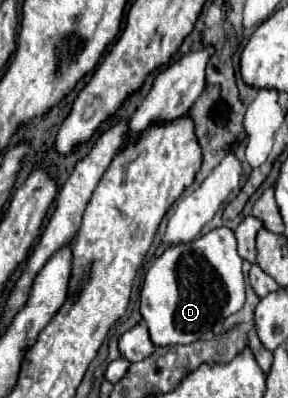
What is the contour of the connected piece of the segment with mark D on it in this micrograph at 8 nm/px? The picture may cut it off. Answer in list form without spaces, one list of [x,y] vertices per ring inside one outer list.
[[[216,228],[188,244],[172,244],[170,248],[166,248],[166,252],[146,272],[140,296],[142,318],[148,326],[154,346],[158,348],[196,342],[204,338],[208,332],[216,332],[222,320],[238,312],[242,306],[244,306],[242,258],[236,252],[236,238],[230,228]]]

